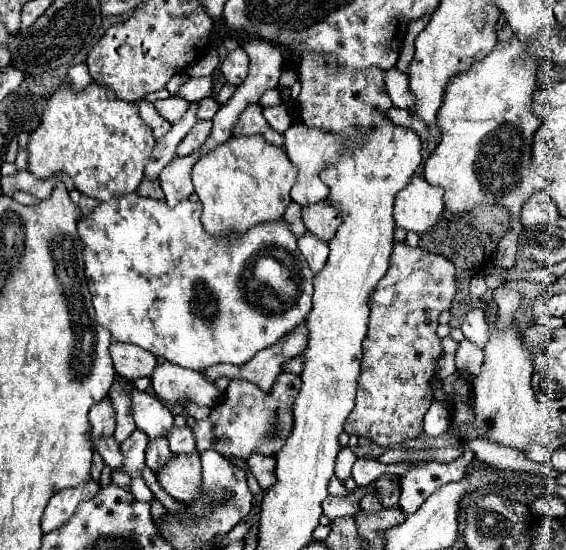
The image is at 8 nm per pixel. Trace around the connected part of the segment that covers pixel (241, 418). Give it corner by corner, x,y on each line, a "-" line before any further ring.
280,373
276,377
274,385
270,387
270,391
262,391
258,385
246,383
242,379
230,381
222,401
216,407
212,407
212,413
204,421
198,421
192,429
198,453
214,449
220,455
224,455
226,459
242,459
242,461
248,461
250,453
262,453
262,455
274,457
278,453
278,449
282,449
282,445
286,445
286,437
290,433
290,427
294,427
292,403
294,403
294,397
298,395
298,389
300,389
300,377
292,375
292,373

